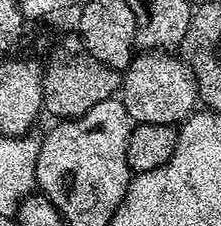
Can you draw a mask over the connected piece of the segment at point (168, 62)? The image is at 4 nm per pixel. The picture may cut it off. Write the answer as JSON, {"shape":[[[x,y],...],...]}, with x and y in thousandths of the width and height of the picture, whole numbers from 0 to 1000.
{"shape":[[[769,230],[624,235],[584,283],[552,350],[548,438],[588,535],[683,553],[833,544],[900,451],[878,319],[805,243]]]}

